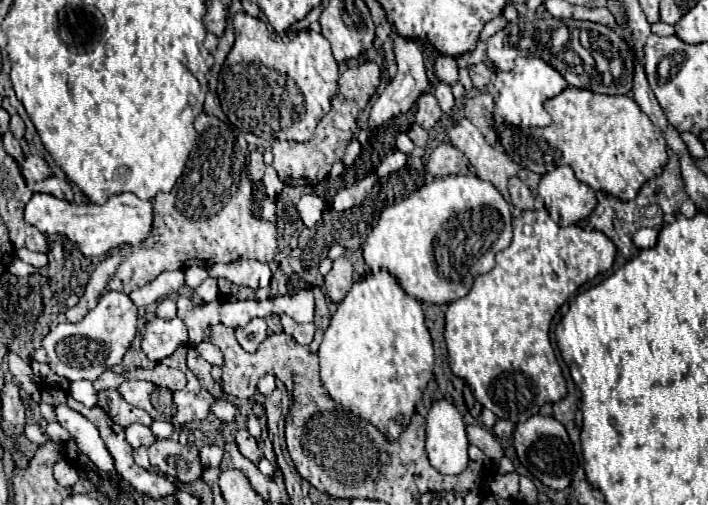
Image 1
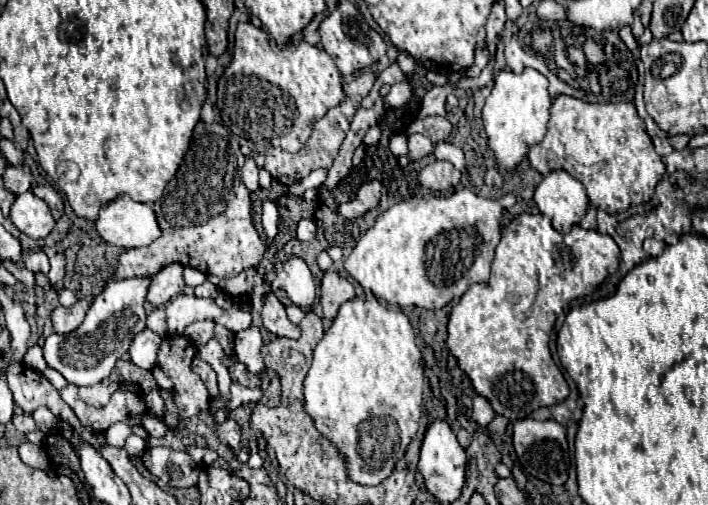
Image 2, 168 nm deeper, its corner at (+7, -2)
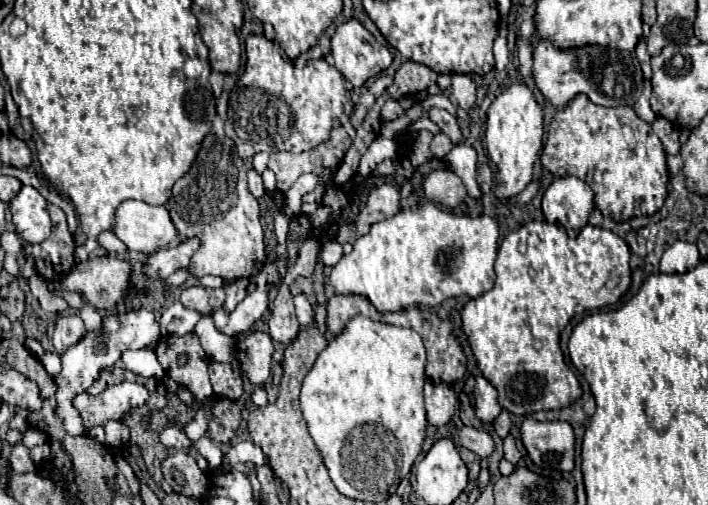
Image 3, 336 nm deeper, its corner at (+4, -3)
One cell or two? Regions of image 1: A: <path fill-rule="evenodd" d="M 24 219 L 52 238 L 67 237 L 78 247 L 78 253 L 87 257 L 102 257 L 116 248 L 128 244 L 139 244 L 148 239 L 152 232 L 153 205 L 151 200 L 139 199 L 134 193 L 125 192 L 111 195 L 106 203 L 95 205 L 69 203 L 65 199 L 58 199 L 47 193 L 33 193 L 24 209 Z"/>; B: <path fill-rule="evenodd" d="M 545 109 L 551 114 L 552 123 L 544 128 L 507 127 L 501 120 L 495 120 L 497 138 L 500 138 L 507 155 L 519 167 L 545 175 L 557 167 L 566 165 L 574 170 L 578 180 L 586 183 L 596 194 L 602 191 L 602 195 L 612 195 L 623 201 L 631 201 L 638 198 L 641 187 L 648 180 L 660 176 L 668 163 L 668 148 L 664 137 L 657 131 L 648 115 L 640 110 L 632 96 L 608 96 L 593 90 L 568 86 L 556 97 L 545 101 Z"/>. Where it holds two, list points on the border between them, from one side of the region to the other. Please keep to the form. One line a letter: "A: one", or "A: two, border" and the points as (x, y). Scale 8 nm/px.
A: one
B: one

